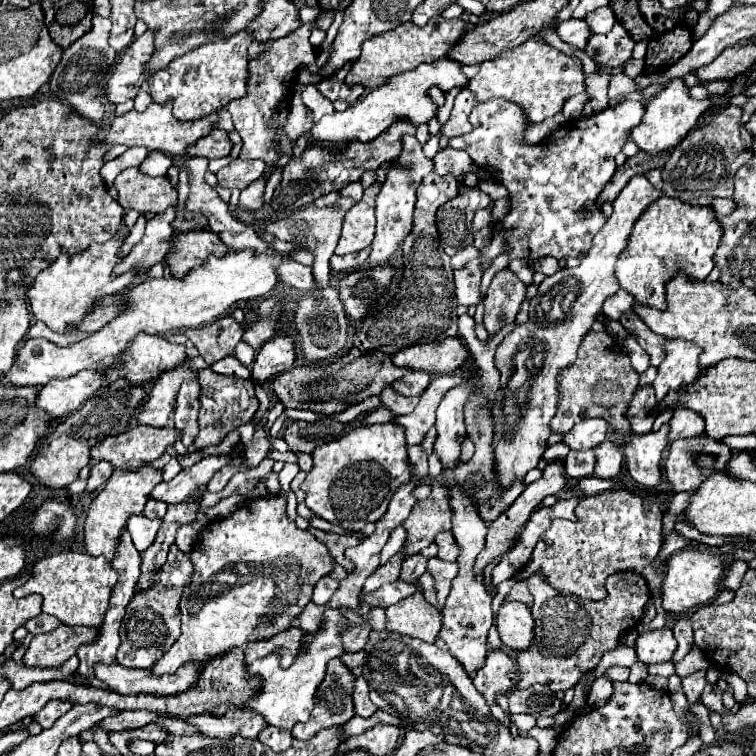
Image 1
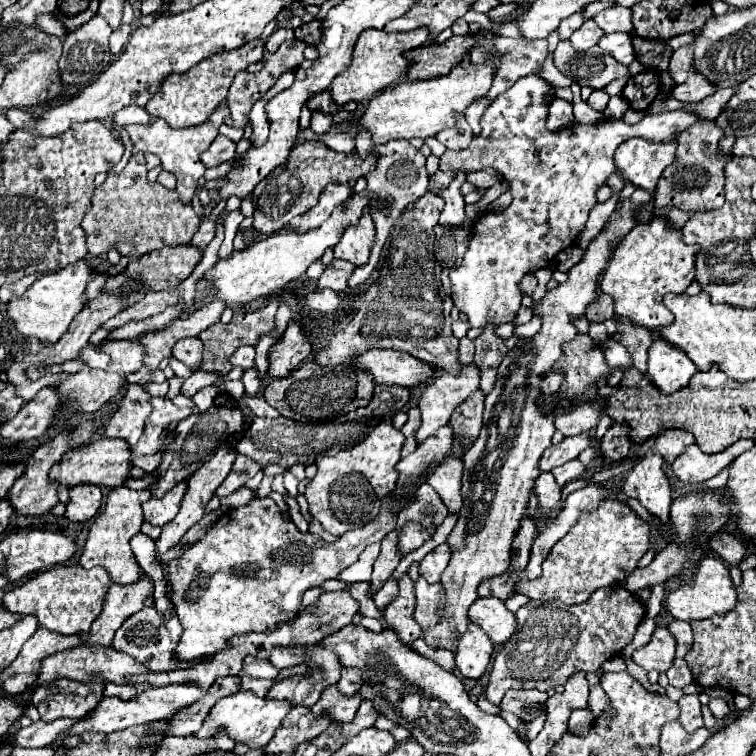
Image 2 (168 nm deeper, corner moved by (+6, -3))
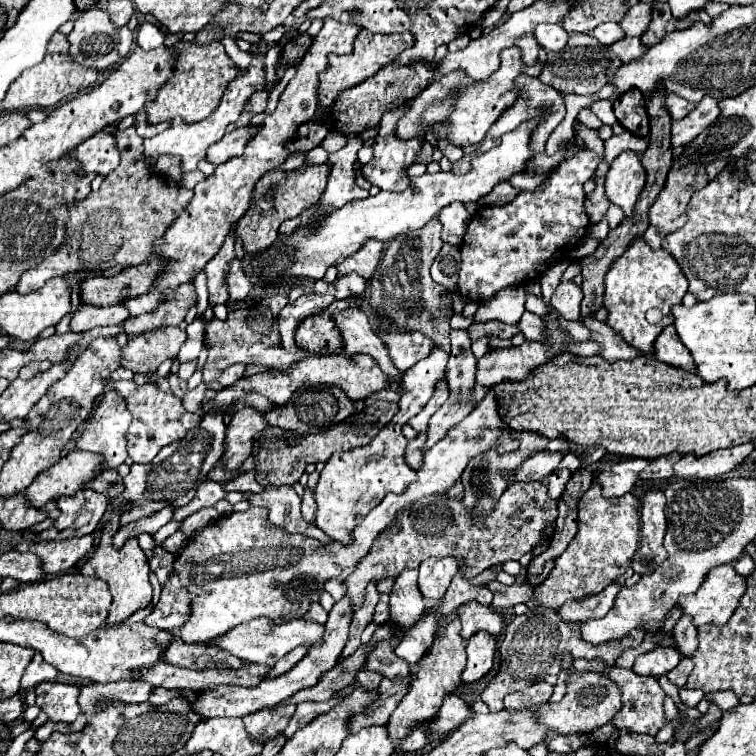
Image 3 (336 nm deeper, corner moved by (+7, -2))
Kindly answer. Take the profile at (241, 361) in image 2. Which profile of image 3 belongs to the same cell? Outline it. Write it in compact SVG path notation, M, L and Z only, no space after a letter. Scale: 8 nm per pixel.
M237 363L237 365L229 365L223 373L221 373L221 379L217 379L223 387L227 387L227 385L233 385L233 383L237 383L241 377L243 377L243 373L245 373L245 369L247 369L247 365L243 365L243 363Z

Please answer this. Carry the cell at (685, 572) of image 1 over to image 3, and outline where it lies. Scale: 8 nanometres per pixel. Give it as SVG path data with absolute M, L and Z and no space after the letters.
M719 565L709 571L697 593L685 595L679 599L679 609L683 615L689 615L693 623L719 623L725 625L733 611L737 609L739 599L745 593L745 577L739 575L733 565Z

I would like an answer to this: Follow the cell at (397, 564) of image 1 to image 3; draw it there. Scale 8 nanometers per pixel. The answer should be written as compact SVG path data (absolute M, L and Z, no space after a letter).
M277 705L277 707L255 711L253 715L247 715L243 721L253 739L269 741L287 727L293 711L295 711L295 705Z

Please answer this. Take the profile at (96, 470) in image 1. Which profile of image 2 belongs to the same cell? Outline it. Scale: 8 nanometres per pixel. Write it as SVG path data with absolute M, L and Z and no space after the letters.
M80 484L70 490L64 518L70 522L86 522L98 514L102 506L102 490L92 484Z

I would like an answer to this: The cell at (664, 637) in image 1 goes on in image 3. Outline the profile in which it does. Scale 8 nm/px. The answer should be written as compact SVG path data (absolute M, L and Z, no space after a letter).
M657 647L649 653L643 653L635 659L633 671L637 675L665 675L671 669L677 667L677 663L681 661L681 653L675 647Z

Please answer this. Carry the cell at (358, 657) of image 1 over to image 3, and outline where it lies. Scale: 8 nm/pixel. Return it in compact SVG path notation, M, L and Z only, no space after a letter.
M361 671L361 673L357 673L357 685L361 685L365 691L375 691L381 679L383 677L379 673L373 673L373 671Z

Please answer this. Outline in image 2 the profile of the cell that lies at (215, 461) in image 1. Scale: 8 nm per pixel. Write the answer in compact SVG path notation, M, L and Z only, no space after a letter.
M186 482L174 486L164 498L150 498L146 504L142 504L142 512L144 512L144 520L152 526L164 526L170 520L176 518L178 510L180 510L180 502L182 502L182 494L186 492Z

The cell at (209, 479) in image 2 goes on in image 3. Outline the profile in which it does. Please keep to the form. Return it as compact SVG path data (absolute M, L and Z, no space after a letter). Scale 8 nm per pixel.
M241 409L231 417L231 423L227 425L225 435L225 453L221 459L225 459L225 467L237 469L249 455L253 447L255 435L267 427L267 421L263 419L263 413L255 409Z

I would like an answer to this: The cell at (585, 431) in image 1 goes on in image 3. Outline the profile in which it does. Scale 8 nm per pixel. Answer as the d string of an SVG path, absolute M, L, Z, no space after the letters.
M539 451L533 457L529 457L521 467L515 469L515 473L509 477L509 483L515 481L541 481L549 473L553 473L563 459L563 453L557 451Z

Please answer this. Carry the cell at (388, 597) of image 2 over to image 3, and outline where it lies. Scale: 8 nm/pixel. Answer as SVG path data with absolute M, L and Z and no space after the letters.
M381 593L381 597L379 597L379 603L377 603L377 607L375 607L375 615L373 615L373 621L377 623L377 625L383 625L385 621L389 621L389 605L387 605L387 593Z

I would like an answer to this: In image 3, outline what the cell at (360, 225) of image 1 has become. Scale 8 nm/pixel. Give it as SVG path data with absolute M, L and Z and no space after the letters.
M369 239L369 243L365 243L365 247L361 247L361 251L349 255L349 259L343 259L341 265L337 265L339 275L347 275L347 273L355 271L365 279L371 279L377 263L381 259L381 251L383 251L383 243L377 239Z

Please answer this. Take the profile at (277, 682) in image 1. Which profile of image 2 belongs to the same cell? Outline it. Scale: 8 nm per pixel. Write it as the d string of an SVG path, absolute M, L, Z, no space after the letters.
M236 692L232 696L226 696L216 702L216 706L210 710L210 714L204 718L202 728L196 732L198 738L210 738L216 736L220 730L224 730L234 742L242 742L248 748L264 748L274 732L280 728L282 718L292 710L286 702L268 702L268 698L258 698L252 692Z

